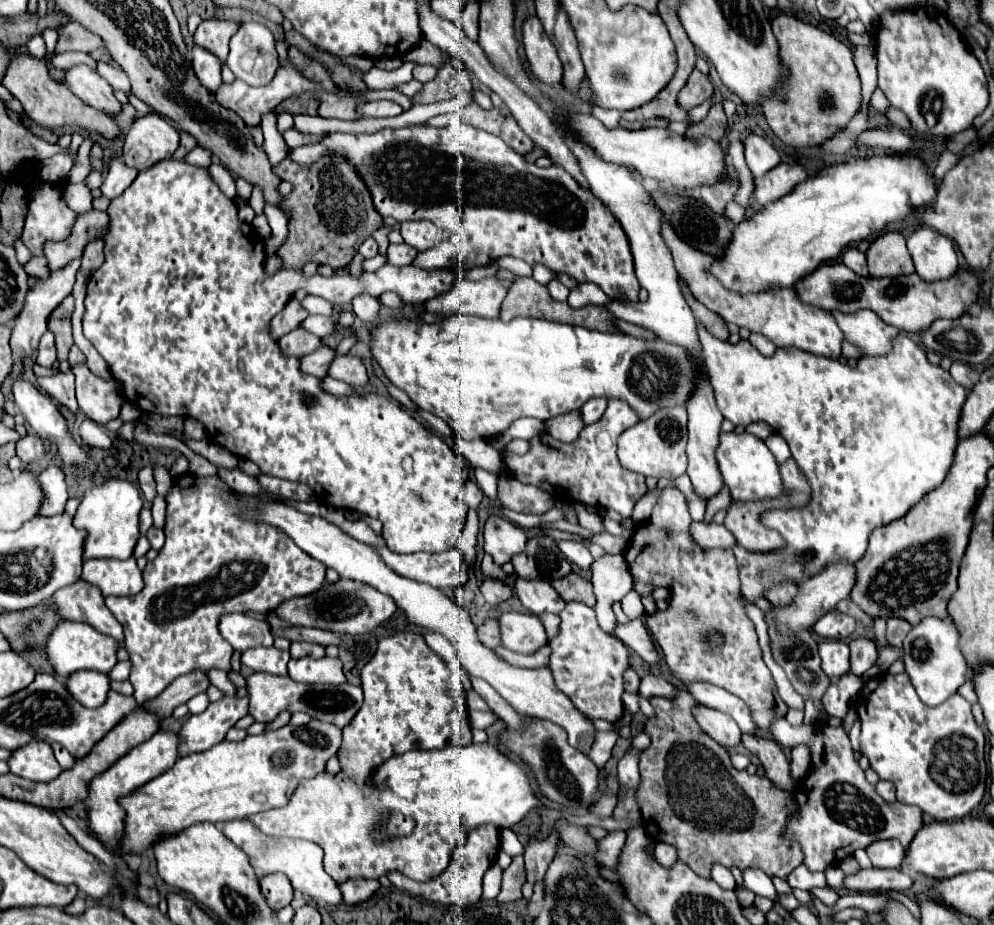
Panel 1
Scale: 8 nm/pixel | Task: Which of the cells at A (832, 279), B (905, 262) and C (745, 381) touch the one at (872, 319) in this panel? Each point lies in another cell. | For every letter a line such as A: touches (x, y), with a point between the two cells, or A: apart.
A: touches (873, 312)
B: apart
C: touches (886, 352)

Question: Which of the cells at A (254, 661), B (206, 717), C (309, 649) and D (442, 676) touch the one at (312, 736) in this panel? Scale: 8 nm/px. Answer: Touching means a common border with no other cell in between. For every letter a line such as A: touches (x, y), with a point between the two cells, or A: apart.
A: apart
B: touches (202, 750)
C: apart
D: touches (341, 741)

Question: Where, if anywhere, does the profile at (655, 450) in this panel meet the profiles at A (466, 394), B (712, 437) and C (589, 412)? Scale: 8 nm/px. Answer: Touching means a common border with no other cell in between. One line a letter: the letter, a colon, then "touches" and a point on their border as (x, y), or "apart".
A: touches (662, 409)
B: touches (687, 438)
C: apart

